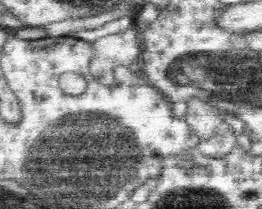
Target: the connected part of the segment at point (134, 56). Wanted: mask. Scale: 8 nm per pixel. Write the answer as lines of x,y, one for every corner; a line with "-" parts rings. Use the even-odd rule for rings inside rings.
130,26
125,32
104,36
92,43
92,56
89,72
98,83
112,86
119,82
118,69
124,66
136,66
140,61
142,37
136,26

